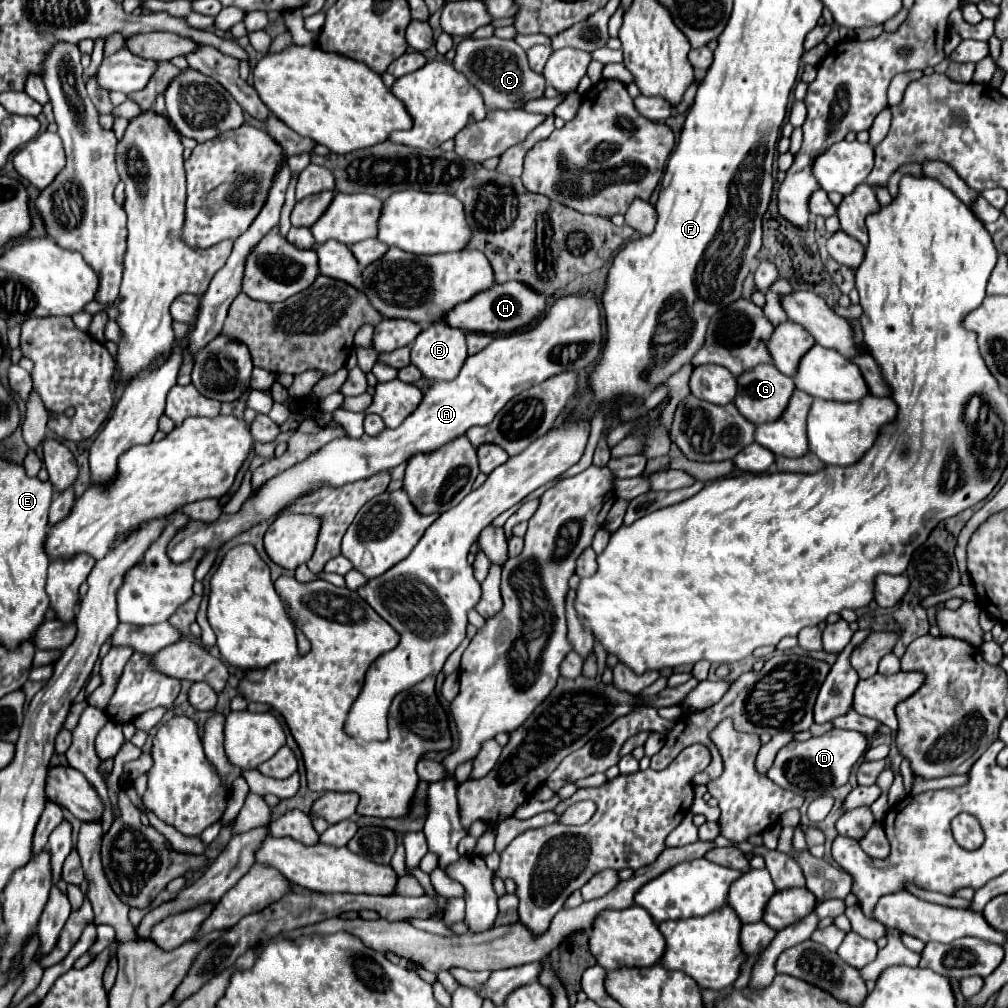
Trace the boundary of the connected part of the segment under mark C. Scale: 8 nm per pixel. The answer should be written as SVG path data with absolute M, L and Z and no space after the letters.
M496 36L482 38L482 40L464 38L456 46L454 68L460 74L464 74L472 86L476 86L488 110L496 110L496 108L508 110L514 108L514 104L522 104L526 100L544 96L544 86L546 86L544 76L532 72L526 60L526 52L514 40L500 40Z

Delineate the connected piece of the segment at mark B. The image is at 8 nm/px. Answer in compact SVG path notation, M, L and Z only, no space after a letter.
M440 320L440 322L432 322L428 326L424 326L424 330L416 336L416 340L410 344L410 358L412 358L412 364L422 372L424 378L428 380L452 380L464 360L466 360L466 342L464 342L464 336L466 332L464 330L458 330L458 328L452 328L448 322Z

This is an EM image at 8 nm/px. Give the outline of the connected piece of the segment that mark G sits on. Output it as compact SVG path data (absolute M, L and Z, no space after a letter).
M760 364L754 370L748 370L738 376L738 394L734 406L740 408L740 414L752 424L768 424L772 420L778 420L780 412L788 408L788 400L792 398L794 390L796 384L790 376L784 376L778 368L774 368L774 364Z

